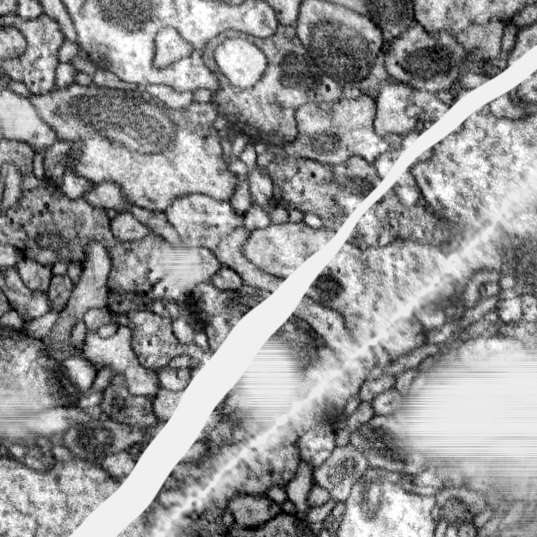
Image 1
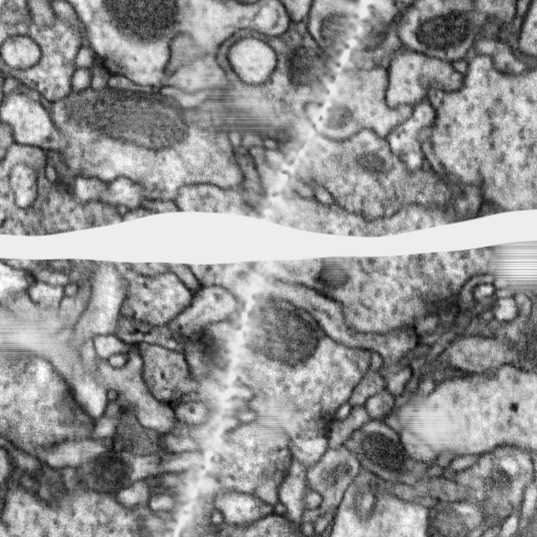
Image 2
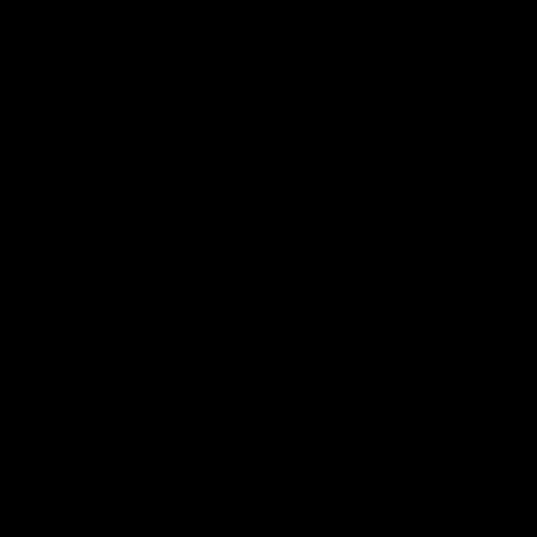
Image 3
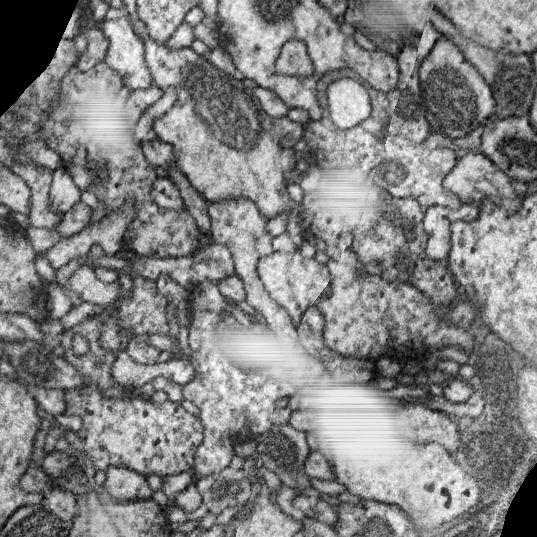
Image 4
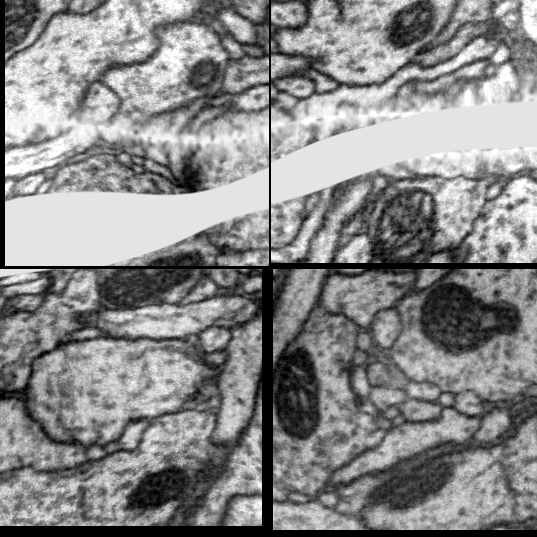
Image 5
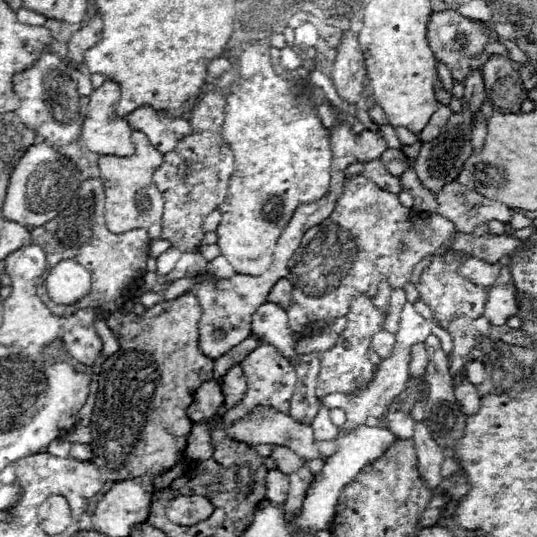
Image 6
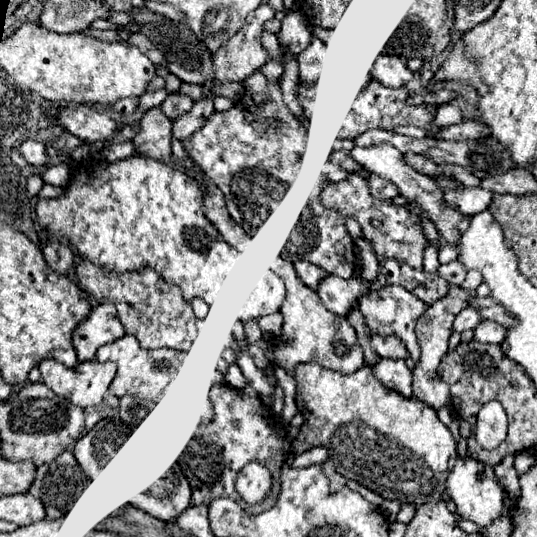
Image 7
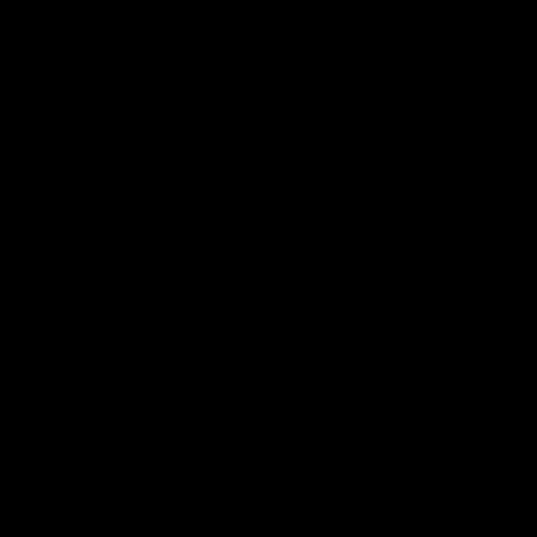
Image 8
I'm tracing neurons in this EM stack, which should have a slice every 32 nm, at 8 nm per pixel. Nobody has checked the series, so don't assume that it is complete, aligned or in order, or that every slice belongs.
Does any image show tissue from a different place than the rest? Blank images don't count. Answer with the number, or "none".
5

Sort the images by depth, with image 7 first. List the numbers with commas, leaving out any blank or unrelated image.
7, 6, 2, 1, 4

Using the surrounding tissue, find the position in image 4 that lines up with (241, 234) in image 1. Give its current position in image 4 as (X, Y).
(266, 250)

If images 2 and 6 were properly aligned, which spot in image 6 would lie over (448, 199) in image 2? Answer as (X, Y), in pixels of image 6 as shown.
(221, 92)

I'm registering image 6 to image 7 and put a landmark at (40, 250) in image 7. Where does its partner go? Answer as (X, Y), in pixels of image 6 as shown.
(218, 52)

